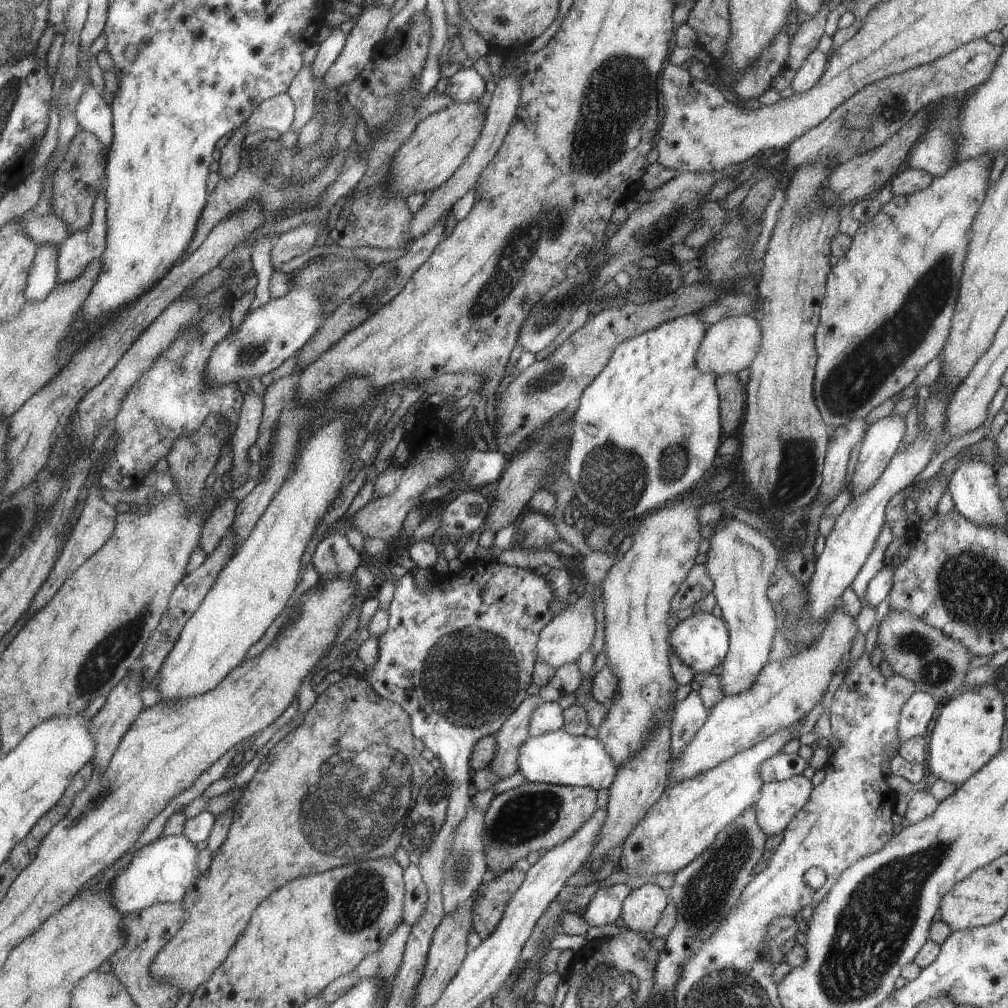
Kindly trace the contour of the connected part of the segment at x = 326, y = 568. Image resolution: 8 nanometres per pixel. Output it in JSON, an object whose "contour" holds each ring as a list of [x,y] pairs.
{"contour":[[[338,532],[324,537],[311,559],[320,577],[354,577],[356,568],[362,562],[361,553],[352,547],[346,536]]]}

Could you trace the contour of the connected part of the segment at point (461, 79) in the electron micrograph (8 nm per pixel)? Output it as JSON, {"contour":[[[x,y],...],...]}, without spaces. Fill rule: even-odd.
{"contour":[[[470,67],[449,78],[444,96],[459,103],[478,103],[484,92],[485,80],[474,67]]]}

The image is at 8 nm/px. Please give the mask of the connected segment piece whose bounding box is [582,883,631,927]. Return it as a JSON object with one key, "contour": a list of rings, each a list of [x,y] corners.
{"contour":[[[623,883],[609,888],[600,887],[582,915],[583,919],[590,927],[614,924],[621,916],[622,903],[630,891],[631,888]]]}

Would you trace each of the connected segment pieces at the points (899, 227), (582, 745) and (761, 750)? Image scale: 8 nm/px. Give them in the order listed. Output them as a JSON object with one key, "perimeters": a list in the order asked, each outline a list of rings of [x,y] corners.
{"perimeters":[[[[983,155],[962,161],[952,165],[946,174],[941,177],[933,177],[929,187],[920,192],[908,196],[894,196],[891,200],[880,207],[878,214],[868,222],[861,223],[855,236],[851,240],[850,248],[839,259],[838,263],[831,267],[827,276],[825,297],[821,300],[821,311],[819,314],[819,325],[815,332],[815,347],[817,361],[815,364],[814,398],[818,410],[821,412],[822,420],[830,427],[841,427],[854,419],[865,419],[876,406],[886,402],[914,382],[920,370],[933,358],[939,356],[946,344],[951,320],[955,311],[955,302],[959,295],[962,267],[967,253],[967,244],[971,237],[971,226],[974,217],[982,206],[989,184],[990,170],[994,157]]],[[[564,729],[528,737],[520,748],[517,763],[518,770],[524,775],[525,780],[531,783],[590,787],[597,791],[612,785],[618,770],[601,739],[586,735],[574,736]]],[[[795,727],[780,729],[766,740],[735,754],[705,773],[683,780],[673,788],[665,788],[658,802],[654,803],[622,844],[618,864],[621,869],[632,878],[676,873],[702,854],[703,850],[709,849],[719,830],[725,829],[743,810],[756,804],[764,784],[758,768],[765,760],[782,752],[783,746],[791,740],[790,730]]]]}

